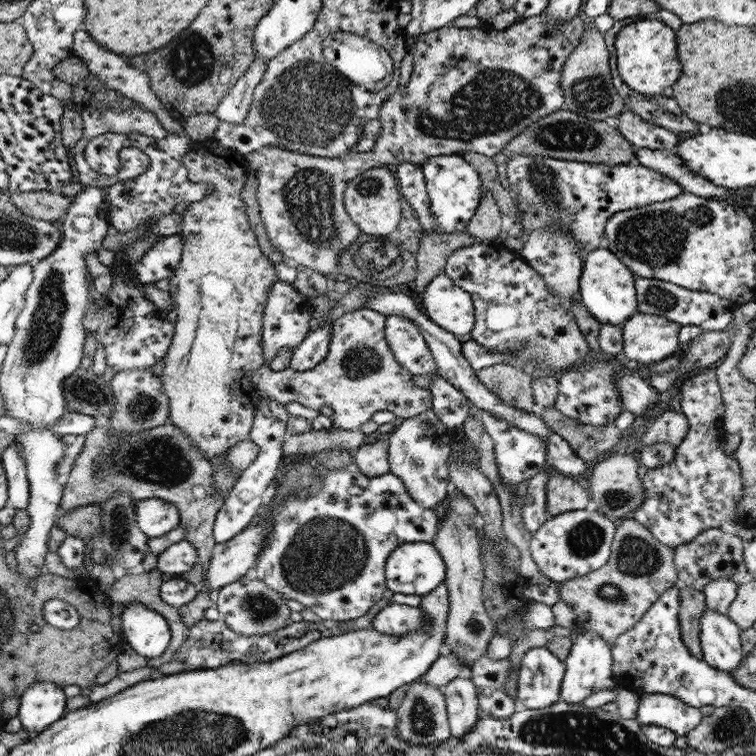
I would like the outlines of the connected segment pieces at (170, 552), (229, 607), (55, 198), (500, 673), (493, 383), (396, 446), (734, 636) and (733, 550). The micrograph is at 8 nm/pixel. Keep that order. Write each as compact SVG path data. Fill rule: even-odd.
M184 539L172 544L165 553L157 556L157 560L157 569L166 577L180 576L197 563L197 553L194 546Z
M251 574L220 588L218 594L216 604L223 622L231 632L240 636L275 634L291 622L291 611L286 604L286 598L262 579L256 579Z
M26 191L11 193L10 200L22 213L48 222L59 223L68 212L72 198L52 191Z
M487 654L470 666L481 714L490 715L496 720L506 720L519 708L506 690L506 678L509 677L511 667L509 657L492 660Z
M496 364L477 371L477 377L502 402L524 412L533 412L536 409L532 390L534 375L529 371Z
M432 407L414 417L403 419L388 438L389 470L403 480L407 492L420 507L433 510L443 502L451 489L448 466L450 446L449 431L436 418Z
M706 606L699 616L699 630L704 661L714 669L732 674L746 654L740 645L741 629L726 614Z
M721 528L700 531L691 542L673 549L679 583L700 591L703 591L710 581L720 577L728 577L739 585L742 584L750 578L743 558L745 544L745 539L723 532Z

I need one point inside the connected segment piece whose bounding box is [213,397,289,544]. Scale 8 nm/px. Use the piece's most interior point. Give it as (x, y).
(244, 502)

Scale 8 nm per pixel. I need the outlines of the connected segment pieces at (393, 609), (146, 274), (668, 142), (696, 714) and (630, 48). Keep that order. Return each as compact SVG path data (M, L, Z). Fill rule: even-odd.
M390 604L381 608L381 612L374 618L371 627L377 632L390 635L402 635L423 628L421 611L419 607Z
M180 233L161 236L136 264L135 270L139 283L142 285L158 284L162 279L172 277L180 263L182 244Z
M624 110L618 116L618 130L634 148L649 150L675 150L682 137L668 128L646 122L638 114Z
M652 693L639 698L636 722L672 729L679 736L688 735L703 719L700 709L684 704L677 697Z
M638 18L635 24L630 24L620 30L617 35L616 43L616 59L617 70L620 79L632 90L644 94L644 96L665 95L680 79L682 66L678 57L677 37L674 30L671 30L665 23L662 23L659 18Z

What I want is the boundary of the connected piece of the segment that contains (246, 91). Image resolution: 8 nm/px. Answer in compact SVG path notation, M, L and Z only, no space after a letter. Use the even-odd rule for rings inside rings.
M255 58L249 69L234 86L230 87L230 92L226 93L221 104L217 106L215 113L220 122L226 121L232 124L244 122L250 111L254 89L262 81L266 70L267 62Z

